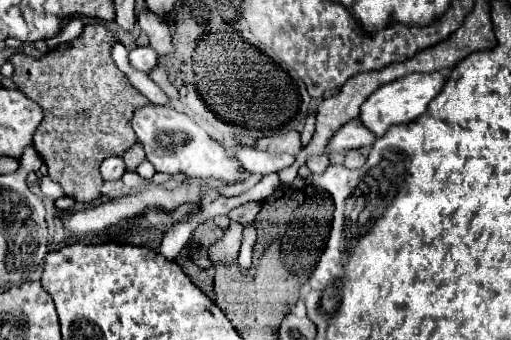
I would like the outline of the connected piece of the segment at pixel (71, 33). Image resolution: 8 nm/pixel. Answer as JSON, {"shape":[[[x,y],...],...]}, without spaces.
{"shape":[[[78,17],[70,19],[70,21],[68,21],[68,23],[62,27],[62,31],[60,31],[56,37],[46,39],[48,49],[54,49],[56,45],[60,45],[60,43],[64,43],[64,41],[76,39],[76,37],[82,33],[82,29],[84,29],[84,21],[82,21],[82,19],[78,19]]]}

